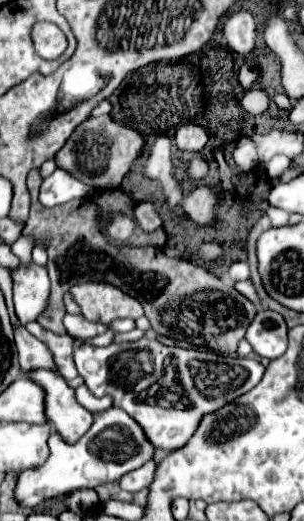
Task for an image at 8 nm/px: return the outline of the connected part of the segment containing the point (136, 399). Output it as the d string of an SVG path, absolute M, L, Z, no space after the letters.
M140 338L136 342L110 344L106 348L92 348L88 344L78 344L74 350L74 362L78 366L80 376L86 378L86 386L94 396L112 396L114 406L124 408L138 424L144 426L146 436L154 444L154 448L174 450L184 446L194 432L198 430L200 420L206 414L212 414L226 404L234 402L248 390L252 390L264 374L264 366L252 358L230 358L206 350L184 350L184 348L168 348L156 340Z

